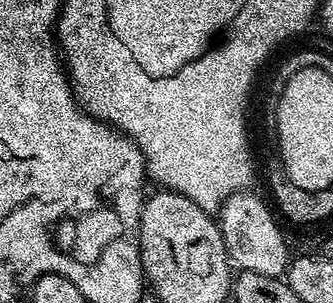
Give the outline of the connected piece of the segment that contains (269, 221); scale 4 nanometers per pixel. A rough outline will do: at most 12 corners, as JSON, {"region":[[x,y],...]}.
{"region":[[235,192],[217,214],[242,271],[281,278],[291,261],[274,211]]}

